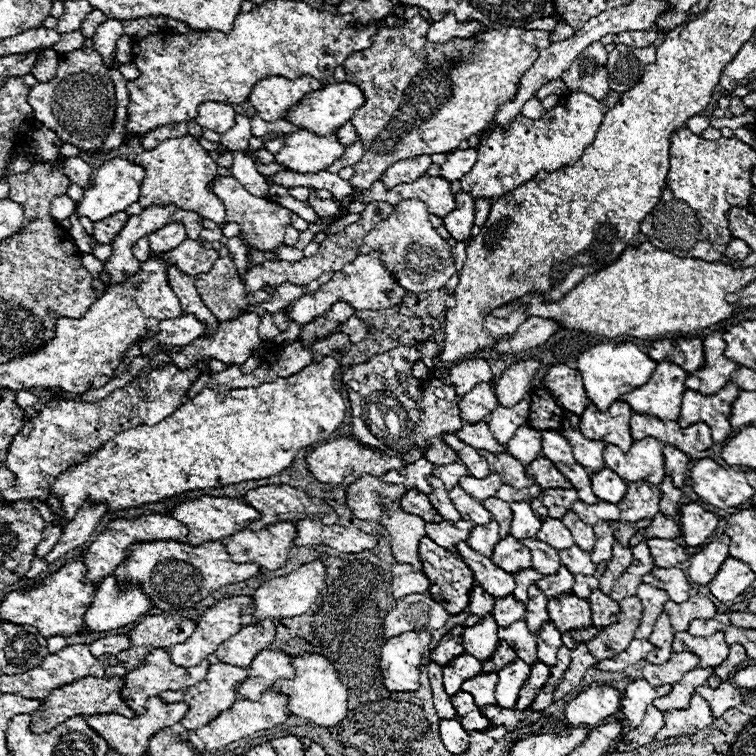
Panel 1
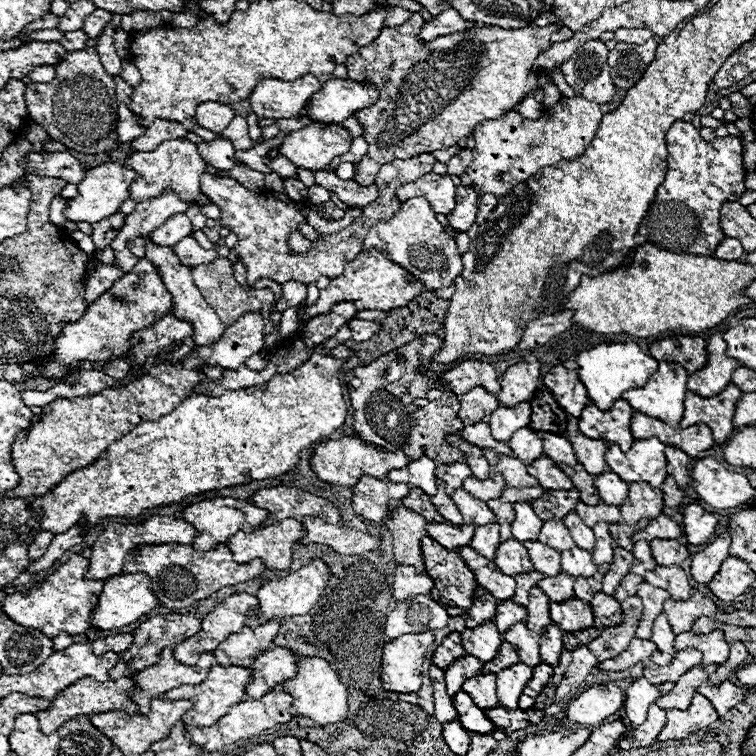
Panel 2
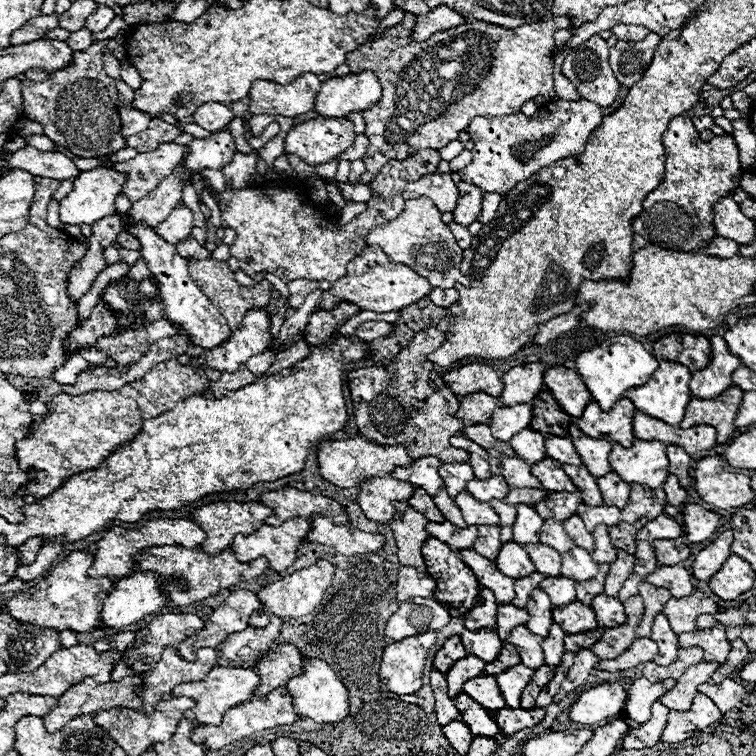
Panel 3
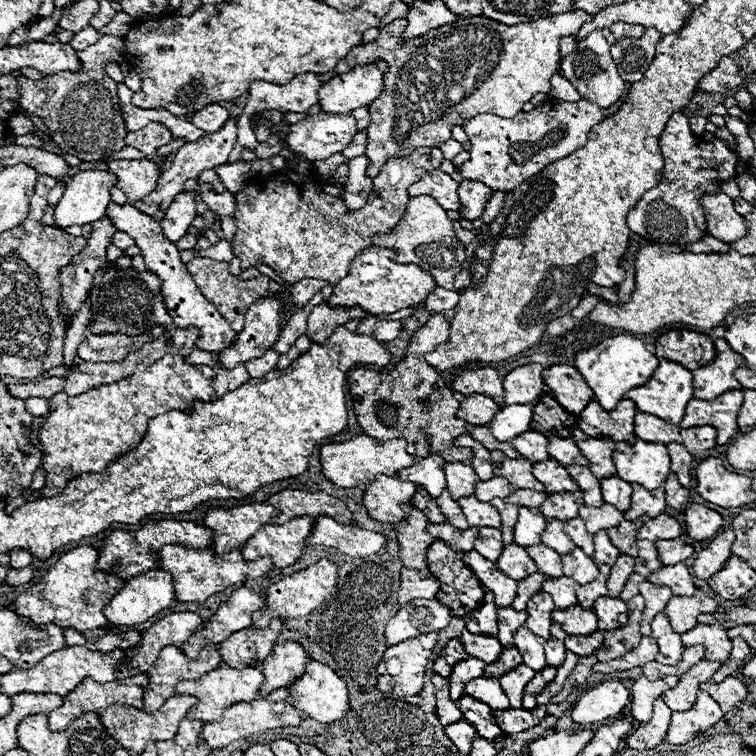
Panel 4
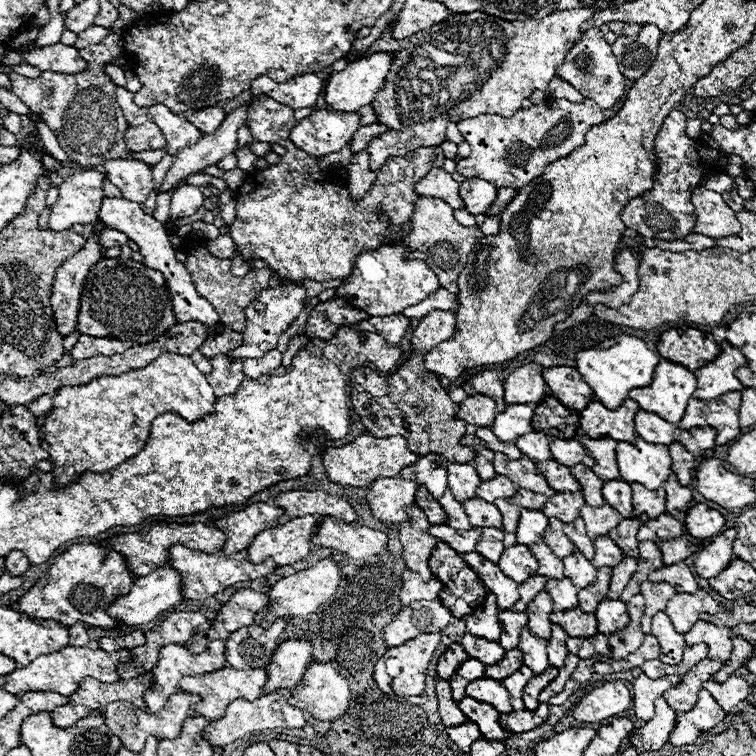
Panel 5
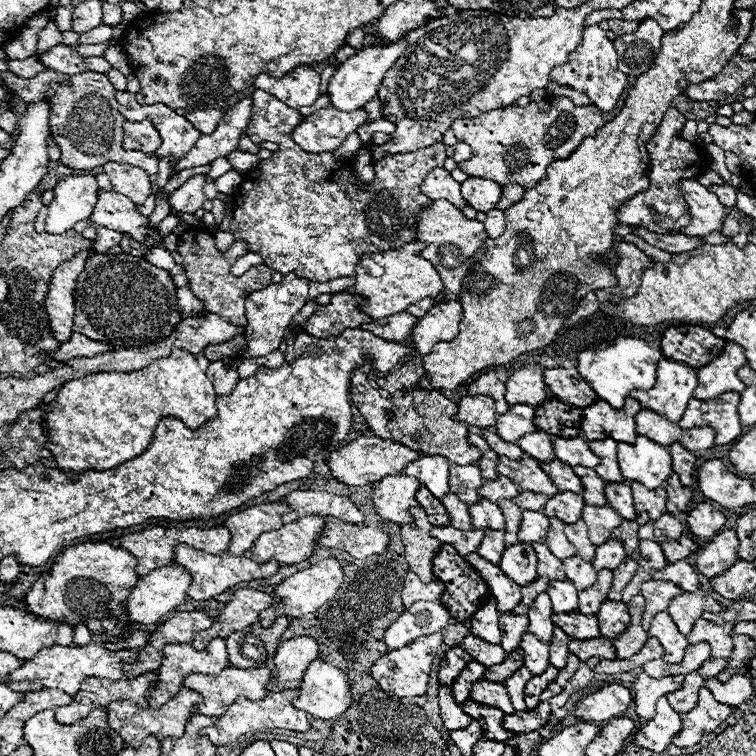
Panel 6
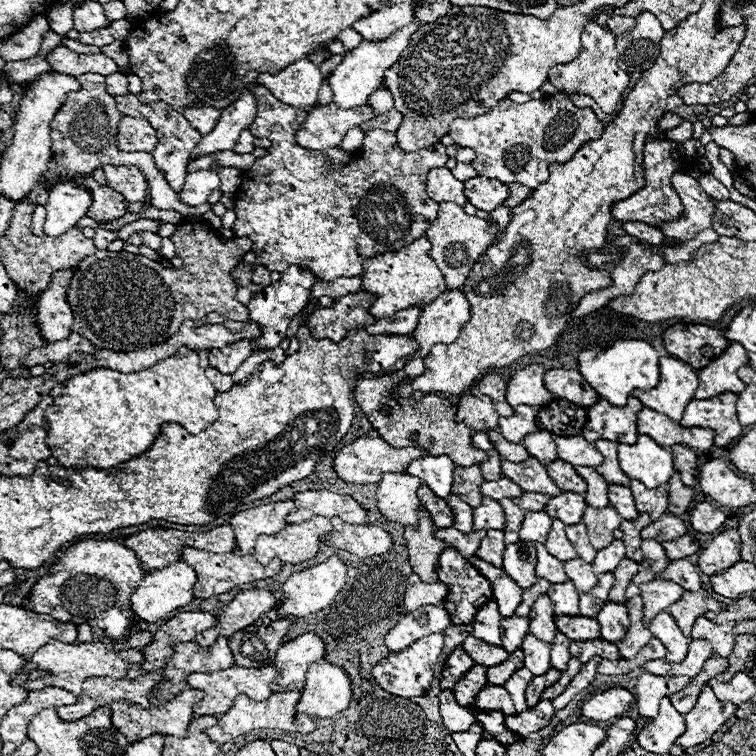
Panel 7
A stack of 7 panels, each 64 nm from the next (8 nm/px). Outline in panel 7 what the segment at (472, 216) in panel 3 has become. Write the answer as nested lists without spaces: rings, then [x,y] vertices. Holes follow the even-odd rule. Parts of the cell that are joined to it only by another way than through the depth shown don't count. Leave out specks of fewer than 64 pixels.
[[[476,176],[464,182],[464,192],[470,204],[474,204],[478,210],[484,212],[492,212],[494,208],[498,208],[506,198],[508,198],[508,186],[492,180],[492,178],[484,178],[484,176]]]

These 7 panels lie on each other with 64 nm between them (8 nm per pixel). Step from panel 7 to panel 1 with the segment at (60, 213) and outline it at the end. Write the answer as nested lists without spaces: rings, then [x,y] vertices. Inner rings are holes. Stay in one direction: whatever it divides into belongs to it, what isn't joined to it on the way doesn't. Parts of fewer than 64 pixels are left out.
[[[108,160],[106,164],[102,164],[100,168],[94,170],[94,188],[88,188],[84,192],[84,200],[78,202],[78,214],[80,216],[88,216],[90,220],[104,220],[116,212],[124,212],[130,204],[138,202],[140,198],[140,184],[146,178],[146,170],[130,160]]]

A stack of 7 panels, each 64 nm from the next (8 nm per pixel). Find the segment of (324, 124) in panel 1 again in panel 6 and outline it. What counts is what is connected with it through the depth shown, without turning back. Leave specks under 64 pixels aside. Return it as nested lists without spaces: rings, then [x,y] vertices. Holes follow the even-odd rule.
[[[402,36],[398,42],[388,44],[388,46],[370,46],[370,48],[364,48],[360,54],[356,54],[356,56],[348,58],[346,62],[342,62],[338,66],[338,70],[334,72],[334,76],[330,78],[330,86],[328,86],[330,102],[336,108],[344,110],[344,112],[360,110],[366,102],[370,102],[376,96],[376,90],[382,84],[384,74],[390,70],[394,60],[398,60],[398,56],[402,56],[404,50],[406,50],[406,36]]]

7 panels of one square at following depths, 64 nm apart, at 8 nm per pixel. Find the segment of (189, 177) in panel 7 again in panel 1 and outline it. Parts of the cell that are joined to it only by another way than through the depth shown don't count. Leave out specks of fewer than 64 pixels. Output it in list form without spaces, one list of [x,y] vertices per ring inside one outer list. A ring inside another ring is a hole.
[[[172,222],[172,224],[160,228],[158,232],[152,232],[148,236],[148,240],[150,240],[150,250],[154,254],[164,254],[164,252],[170,252],[172,248],[176,248],[178,244],[182,244],[186,240],[186,230],[182,224]]]

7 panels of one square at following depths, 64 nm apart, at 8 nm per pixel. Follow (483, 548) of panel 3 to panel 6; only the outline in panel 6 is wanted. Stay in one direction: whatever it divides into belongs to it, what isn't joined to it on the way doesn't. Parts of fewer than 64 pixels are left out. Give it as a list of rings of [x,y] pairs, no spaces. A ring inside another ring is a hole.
[[[486,528],[486,536],[482,538],[482,544],[478,548],[478,554],[484,560],[490,560],[492,564],[500,564],[500,556],[504,552],[504,530],[490,530]]]

